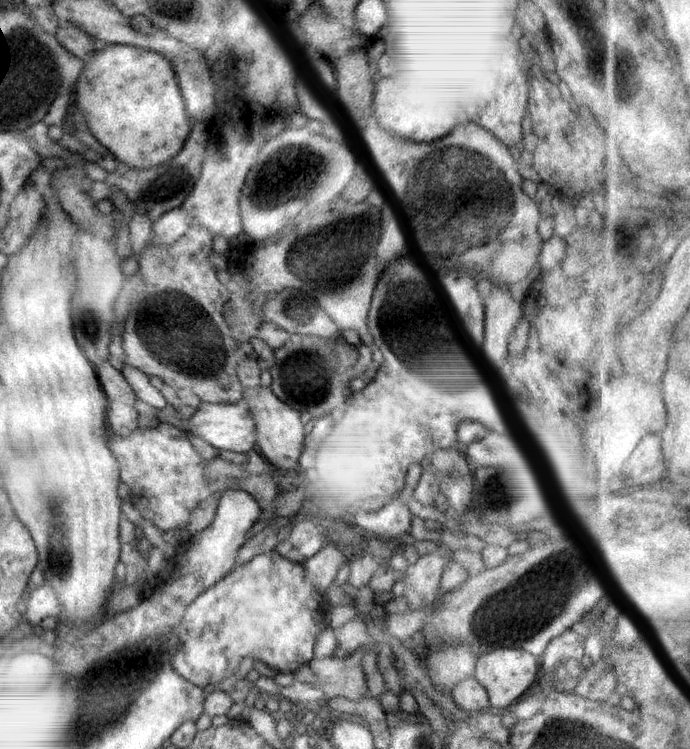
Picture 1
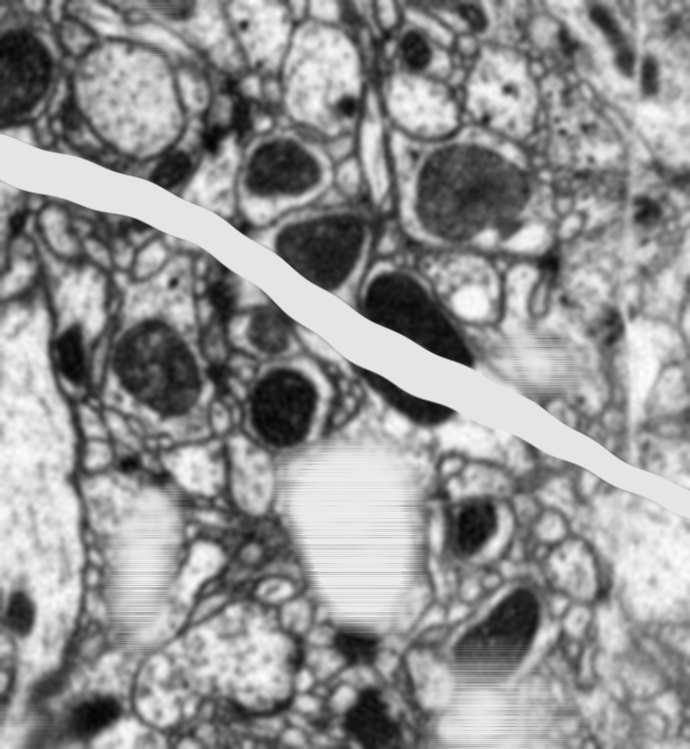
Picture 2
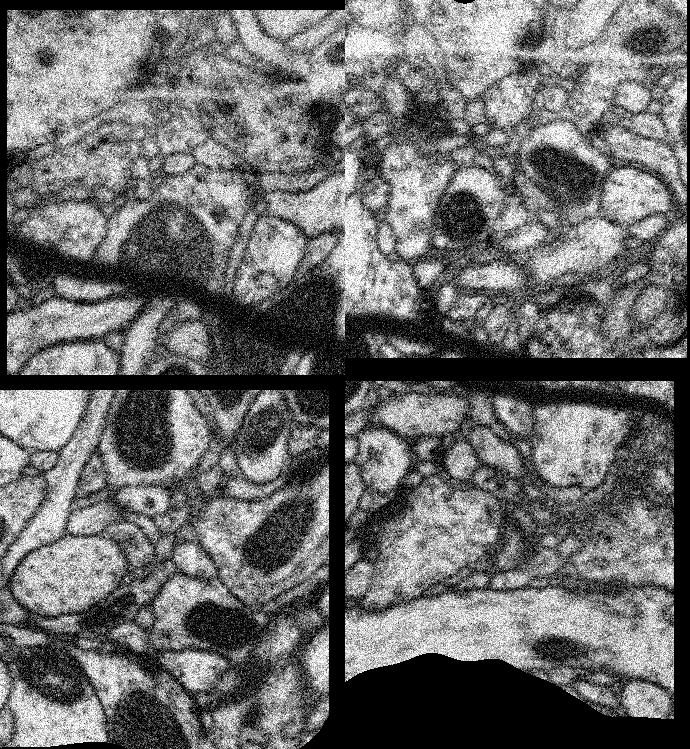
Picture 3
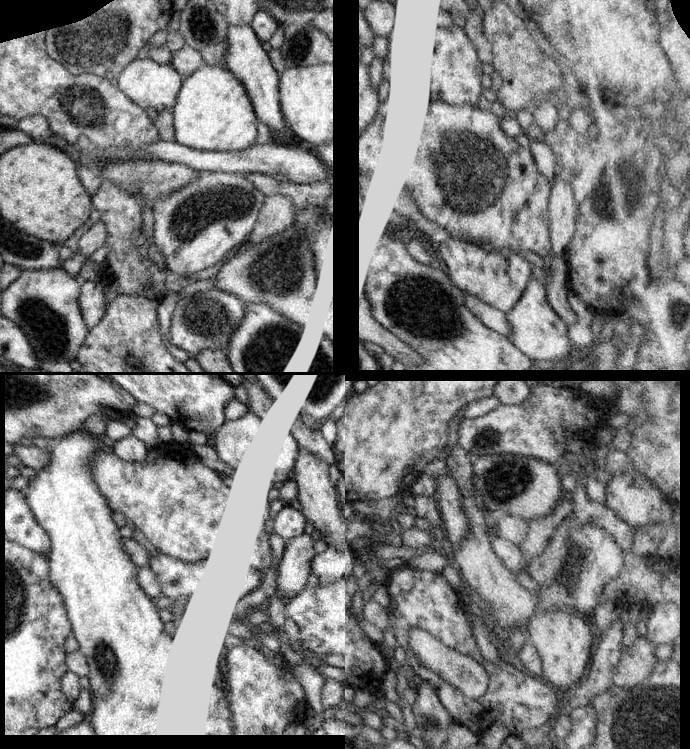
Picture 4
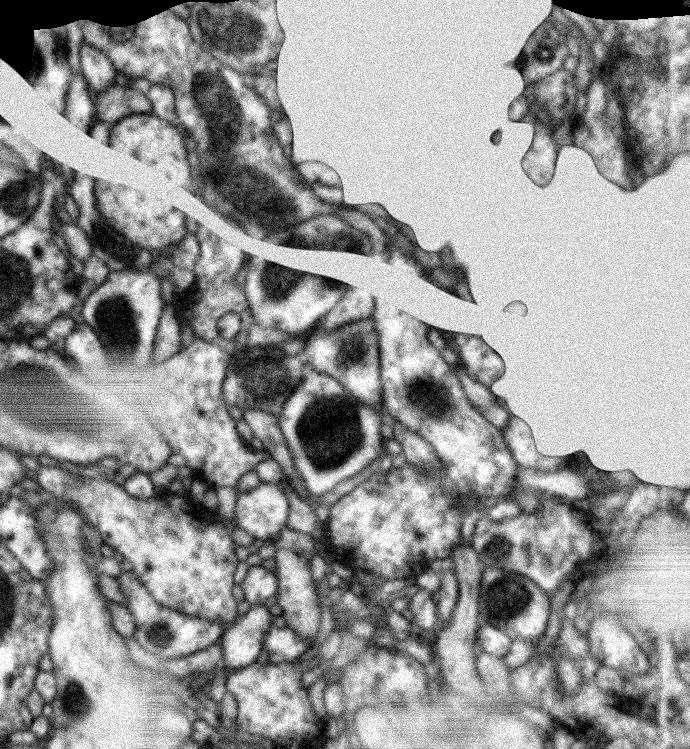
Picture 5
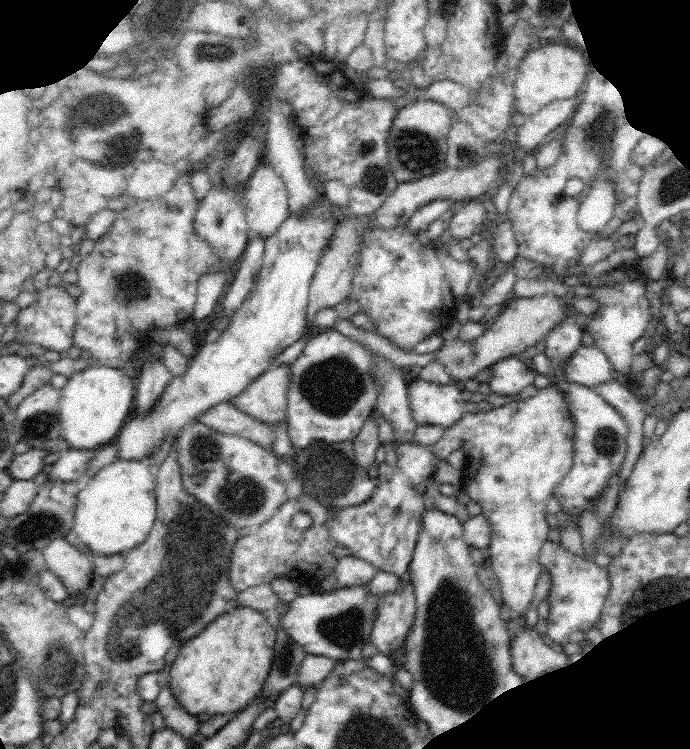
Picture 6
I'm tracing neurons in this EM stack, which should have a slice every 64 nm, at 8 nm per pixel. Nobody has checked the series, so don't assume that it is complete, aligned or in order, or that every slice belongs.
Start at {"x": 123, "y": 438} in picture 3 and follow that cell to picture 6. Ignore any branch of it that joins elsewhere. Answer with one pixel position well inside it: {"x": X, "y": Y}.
{"x": 237, "y": 478}

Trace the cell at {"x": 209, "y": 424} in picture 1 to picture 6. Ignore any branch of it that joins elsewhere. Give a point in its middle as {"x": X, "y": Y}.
{"x": 442, "y": 404}

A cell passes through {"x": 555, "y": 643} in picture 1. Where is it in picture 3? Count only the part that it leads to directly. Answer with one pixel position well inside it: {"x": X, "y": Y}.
{"x": 628, "y": 146}

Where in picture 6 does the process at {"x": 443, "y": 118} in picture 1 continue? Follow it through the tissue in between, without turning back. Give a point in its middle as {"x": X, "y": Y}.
{"x": 95, "y": 400}

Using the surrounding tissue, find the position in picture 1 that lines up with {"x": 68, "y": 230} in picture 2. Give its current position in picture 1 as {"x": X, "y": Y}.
{"x": 82, "y": 191}

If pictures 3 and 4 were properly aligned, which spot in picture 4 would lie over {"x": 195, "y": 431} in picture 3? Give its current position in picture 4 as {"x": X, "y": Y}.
{"x": 207, "y": 251}

